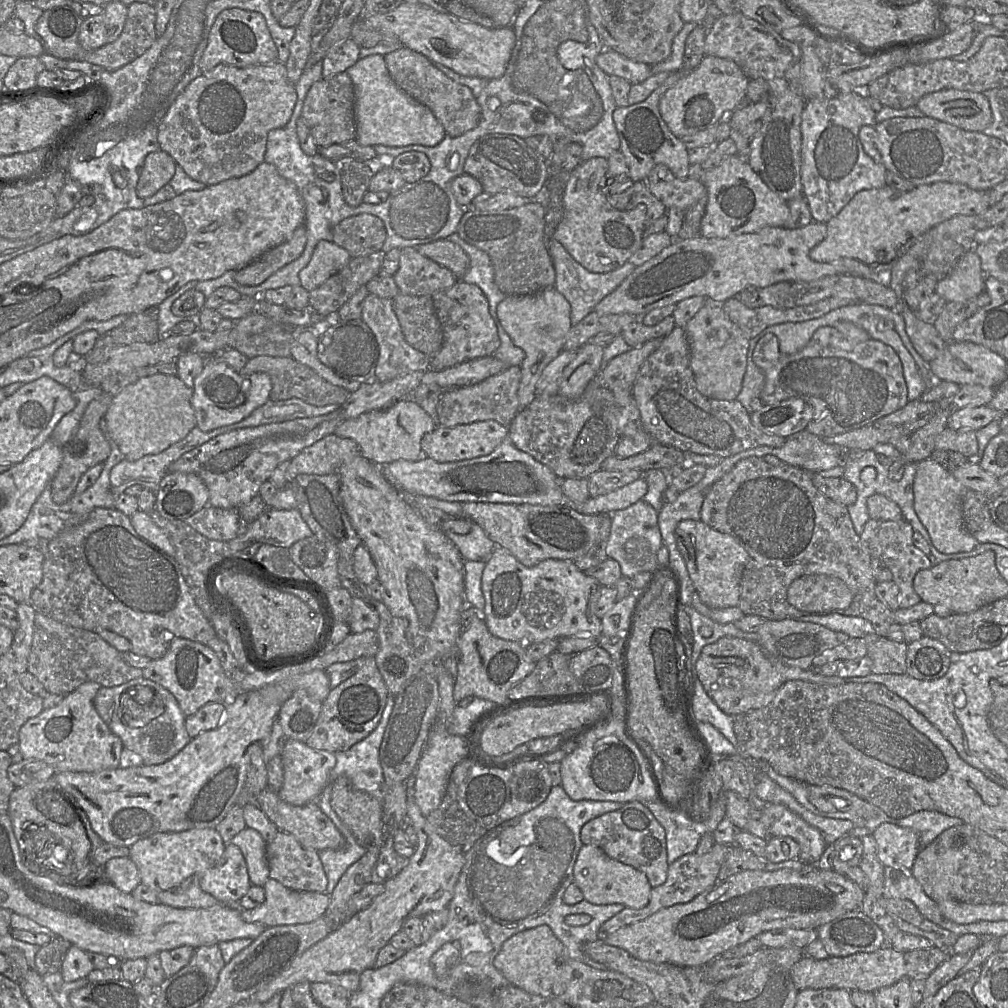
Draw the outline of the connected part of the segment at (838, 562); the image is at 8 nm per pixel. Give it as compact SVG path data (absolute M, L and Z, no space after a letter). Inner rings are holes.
M752 456L744 458L739 462L737 462L731 470L729 470L719 480L717 480L706 492L701 506L700 520L717 531L733 536L745 548L745 550L749 555L749 561L746 564L741 577L740 598L738 607L742 610L742 612L745 615L757 615L763 617L766 620L784 620L788 618L797 619L801 616L806 616L810 614L811 615L828 614L830 612L819 612L819 613L803 612L792 606L787 599L788 588L795 579L808 574L826 574L843 580L849 587L853 595L853 601L848 608L837 609L832 612L845 616L862 617L871 622L877 635L881 637L887 637L891 625L895 623L894 611L892 611L886 605L884 605L876 596L875 587L877 582L875 580L871 568L871 560L872 560L871 554L867 546L862 542L860 535L858 535L855 532L854 525L848 512L848 508L842 504L832 501L824 494L822 494L813 484L811 474L812 473L808 472L803 468L788 463L783 462L779 466L773 466L767 463L763 457Z

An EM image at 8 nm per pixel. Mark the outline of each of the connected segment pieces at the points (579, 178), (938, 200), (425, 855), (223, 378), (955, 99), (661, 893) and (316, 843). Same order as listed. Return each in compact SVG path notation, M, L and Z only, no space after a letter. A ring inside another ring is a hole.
M593 157L582 161L569 174L563 195L563 217L552 237L585 269L606 273L621 267L641 247L647 207L639 203L631 210L619 210L607 201L600 182L608 171L608 160Z
M935 182L916 186L910 191L900 191L885 185L882 188L861 190L827 223L826 237L815 247L809 256L816 262L834 265L841 274L871 279L871 274L891 271L896 262L905 254L918 237L934 226L956 215L977 215L991 207L989 191L979 191L960 183Z
M407 799L407 820L417 833L418 843L400 873L384 883L384 891L368 907L296 957L285 971L264 985L252 999L264 1004L275 994L304 981L331 983L345 988L350 995L358 990L361 973L373 967L380 949L401 931L408 919L447 908L465 863L465 853L432 829L414 800Z
M217 356L206 357L203 370L195 378L193 387L192 407L197 427L209 432L242 421L269 400L271 387L271 379L266 373L258 372L242 377Z
M943 89L924 95L916 107L926 117L966 131L983 132L993 122L990 102L980 92Z
M715 843L706 854L697 855L695 853L690 853L678 858L668 866L666 881L662 885L651 889L648 904L641 909L623 908L622 911L602 924L600 928L600 937L621 927L645 920L661 909L676 904L688 903L705 890L714 886L718 882L719 871L730 848L731 845Z
M266 788L257 796L255 804L275 824L278 830L293 835L305 848L316 851L325 849L338 850L345 845L344 836L331 819L323 813L316 801L309 802L303 806L295 806L283 801L278 792Z

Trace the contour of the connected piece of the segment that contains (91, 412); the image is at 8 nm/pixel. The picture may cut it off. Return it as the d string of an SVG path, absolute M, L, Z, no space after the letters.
M103 392L103 394L93 399L86 407L80 420L78 429L65 444L61 464L55 477L51 481L52 500L57 504L63 504L74 495L74 491L82 475L92 466L103 463L109 456L111 448L105 439L99 423L107 412L113 396Z

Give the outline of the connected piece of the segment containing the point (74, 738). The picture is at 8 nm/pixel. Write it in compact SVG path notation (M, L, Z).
M85 682L66 694L55 707L44 709L38 716L29 719L19 732L19 746L23 758L44 761L51 765L56 772L100 772L118 768L124 748L123 743L103 721L93 703L101 687L97 682Z

